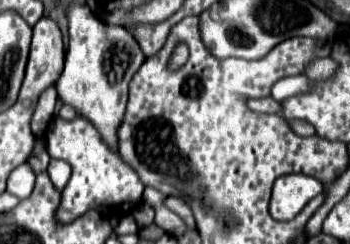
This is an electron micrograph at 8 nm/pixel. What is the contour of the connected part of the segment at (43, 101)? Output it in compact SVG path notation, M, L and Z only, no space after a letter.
M49 87L41 97L39 97L39 103L37 103L37 109L33 113L33 133L39 137L39 135L45 135L45 129L49 125L49 121L53 119L53 113L55 113L55 103L57 103L57 93L53 87Z

